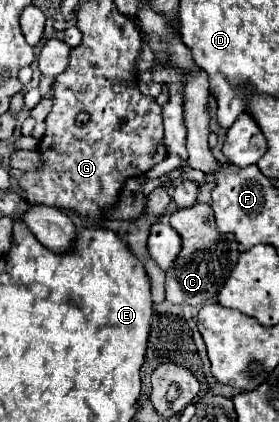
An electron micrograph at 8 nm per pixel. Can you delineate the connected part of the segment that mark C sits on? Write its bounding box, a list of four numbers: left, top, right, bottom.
[166,204,240,306]

